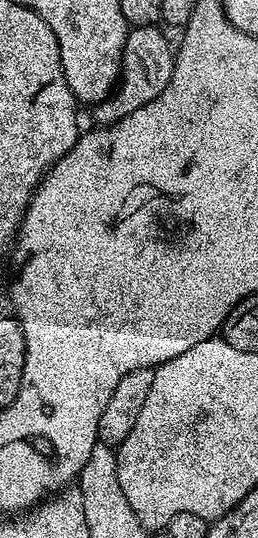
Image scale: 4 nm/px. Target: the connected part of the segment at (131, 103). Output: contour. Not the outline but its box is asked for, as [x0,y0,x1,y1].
[93,25,175,126]

